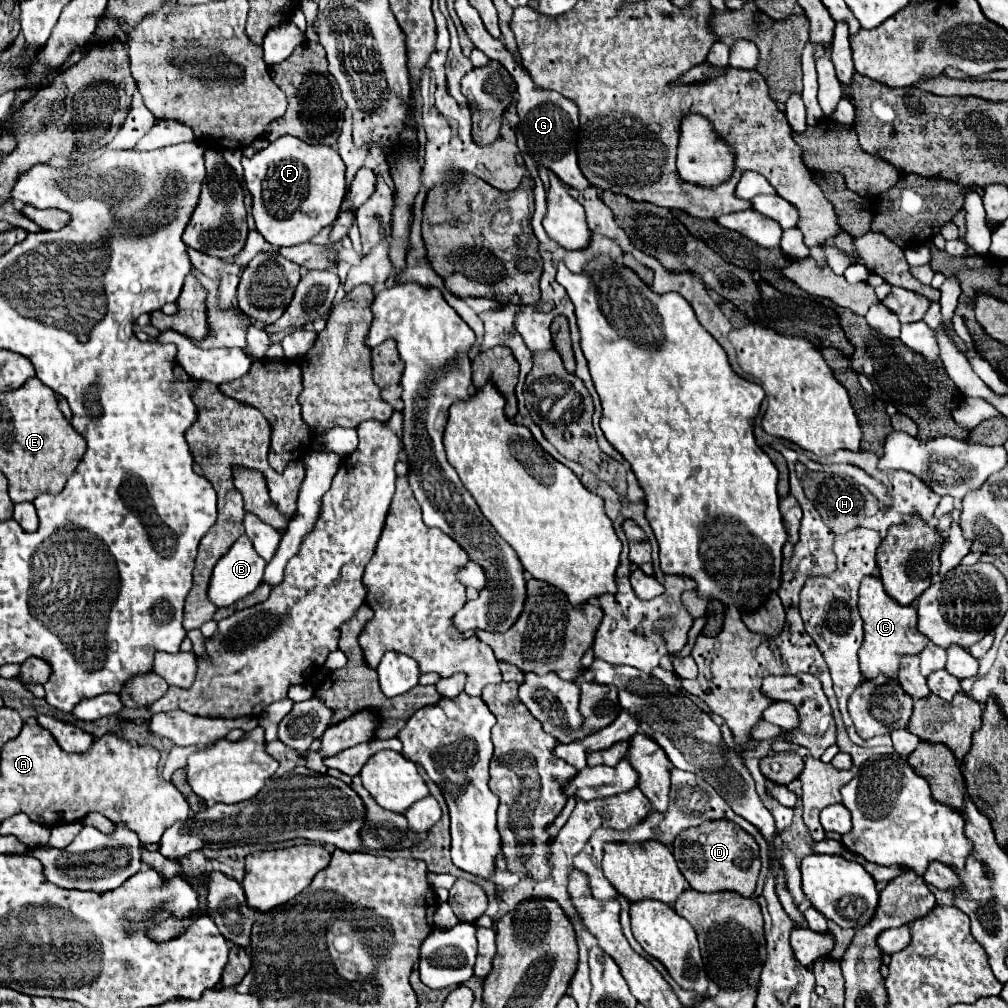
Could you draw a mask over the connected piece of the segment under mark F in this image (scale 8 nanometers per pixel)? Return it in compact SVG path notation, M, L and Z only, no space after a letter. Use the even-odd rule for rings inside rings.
M281 136L255 156L243 156L241 164L253 194L255 226L273 246L307 242L337 218L347 186L345 164L331 146L311 146L295 136Z

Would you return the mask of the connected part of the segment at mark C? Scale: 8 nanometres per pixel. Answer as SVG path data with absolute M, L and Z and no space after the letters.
M879 576L863 578L859 588L859 612L863 618L863 630L865 630L859 662L861 662L861 672L867 680L877 678L879 672L887 674L889 678L895 678L899 668L899 658L903 654L919 654L929 644L929 638L917 630L917 608L911 604L901 606L897 600L893 600L885 592Z

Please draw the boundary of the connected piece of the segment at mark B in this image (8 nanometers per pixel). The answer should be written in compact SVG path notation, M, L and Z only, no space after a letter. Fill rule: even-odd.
M243 534L231 550L215 564L209 582L209 600L221 608L251 594L263 580L265 560L253 550L251 540Z

